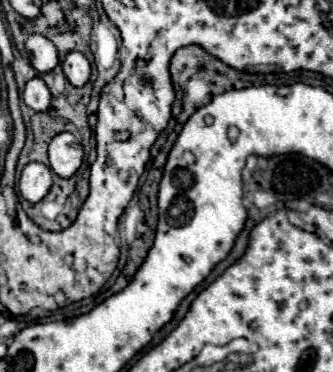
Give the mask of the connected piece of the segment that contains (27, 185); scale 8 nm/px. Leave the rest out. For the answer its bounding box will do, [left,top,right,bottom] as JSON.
[19,162,51,202]

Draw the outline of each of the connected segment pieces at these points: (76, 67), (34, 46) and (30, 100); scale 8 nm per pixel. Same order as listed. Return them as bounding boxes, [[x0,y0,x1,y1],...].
[[63,52,91,86],[25,34,59,74],[23,76,51,112]]

